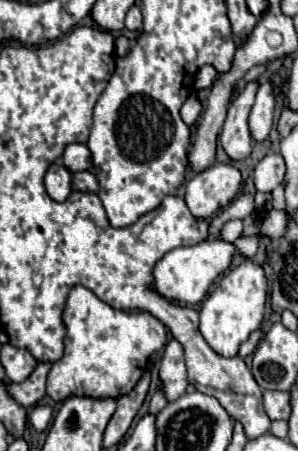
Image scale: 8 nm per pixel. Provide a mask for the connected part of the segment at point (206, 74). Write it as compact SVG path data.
M200 67L196 77L194 77L194 87L196 89L204 89L204 87L212 87L214 81L218 79L218 73L214 67Z

